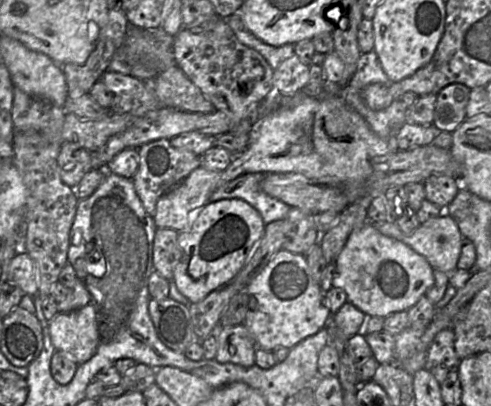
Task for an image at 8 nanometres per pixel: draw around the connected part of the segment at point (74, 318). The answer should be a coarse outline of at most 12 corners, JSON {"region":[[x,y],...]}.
{"region":[[92,302],[48,323],[56,351],[78,365],[93,357],[99,333]]}

